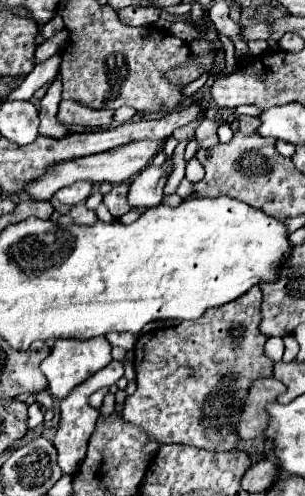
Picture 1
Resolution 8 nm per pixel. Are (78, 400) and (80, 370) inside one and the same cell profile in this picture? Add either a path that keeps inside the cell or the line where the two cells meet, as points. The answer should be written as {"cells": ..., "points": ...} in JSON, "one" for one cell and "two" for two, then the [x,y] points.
{"cells":"two","points":[[57,400],[62,400],[63,397],[68,396],[83,381],[88,380],[90,376],[94,376],[96,372],[106,367],[112,359]]}

